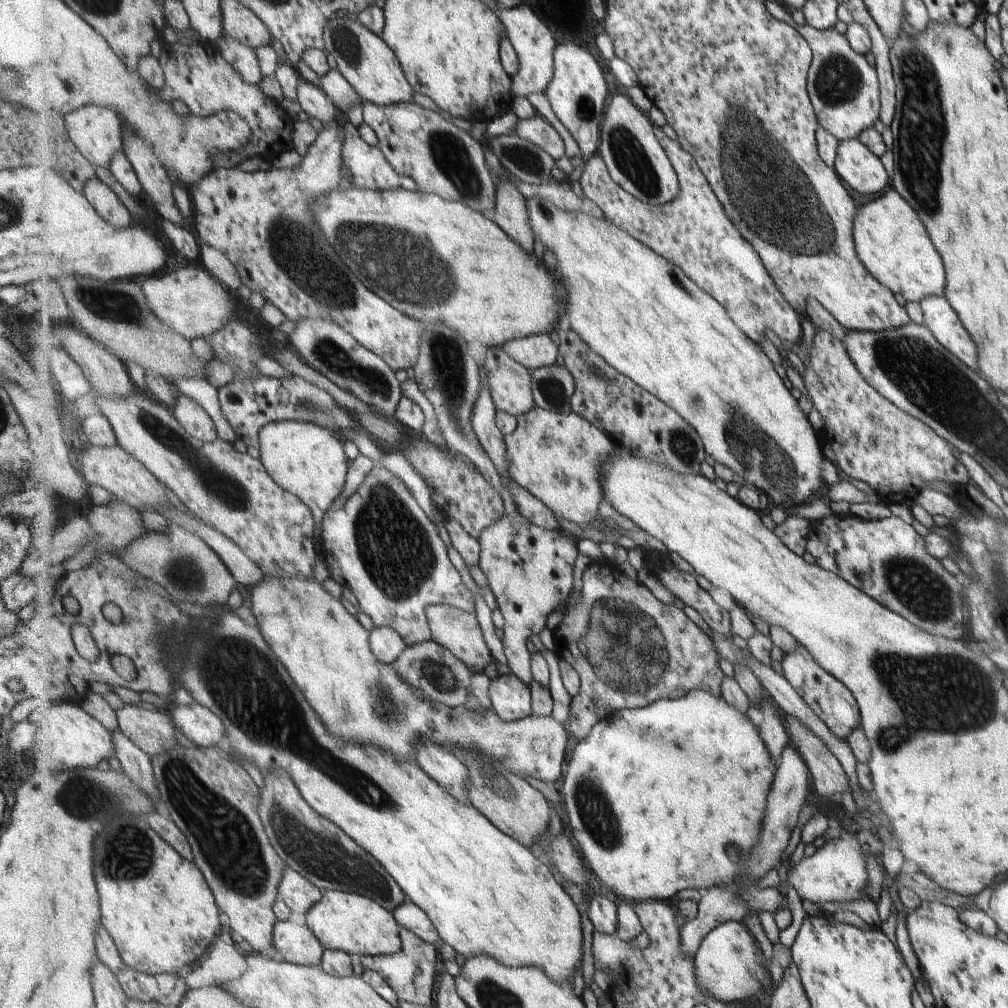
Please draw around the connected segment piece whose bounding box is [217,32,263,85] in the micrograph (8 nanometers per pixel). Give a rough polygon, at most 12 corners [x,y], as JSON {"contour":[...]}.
{"contour":[[227,32],[217,45],[248,83],[263,82],[253,47]]}

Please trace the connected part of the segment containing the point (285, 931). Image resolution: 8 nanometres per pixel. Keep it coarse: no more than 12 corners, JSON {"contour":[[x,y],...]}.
{"contour":[[303,920],[276,921],[280,959],[321,966],[326,949]]}

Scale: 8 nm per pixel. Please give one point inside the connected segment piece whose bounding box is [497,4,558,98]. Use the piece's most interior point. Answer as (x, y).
(535, 44)

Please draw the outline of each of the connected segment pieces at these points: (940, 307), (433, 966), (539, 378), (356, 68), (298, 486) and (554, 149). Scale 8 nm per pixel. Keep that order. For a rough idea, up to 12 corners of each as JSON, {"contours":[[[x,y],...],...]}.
{"contours":[[[943,296],[918,302],[922,322],[955,358],[978,370],[977,350]],[[401,926],[402,949],[362,956],[400,1000],[430,1007],[438,946]],[[564,365],[533,370],[537,406],[571,414],[575,377]],[[356,15],[325,29],[326,51],[363,102],[413,103],[386,40]],[[303,421],[260,430],[275,482],[323,524],[351,461],[332,430]],[[540,114],[520,119],[516,132],[547,151],[565,156],[561,134]]]}

